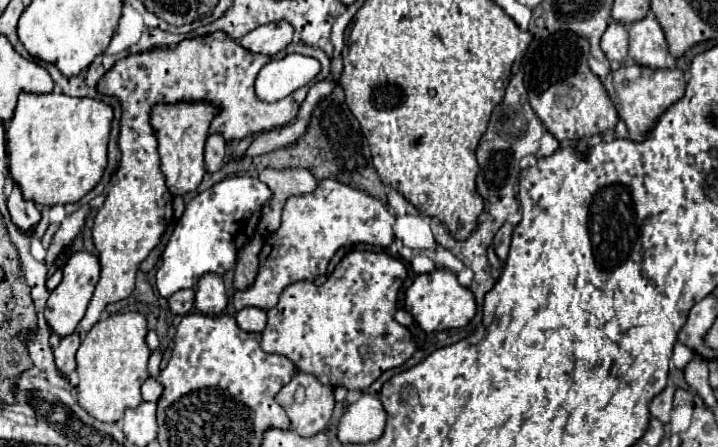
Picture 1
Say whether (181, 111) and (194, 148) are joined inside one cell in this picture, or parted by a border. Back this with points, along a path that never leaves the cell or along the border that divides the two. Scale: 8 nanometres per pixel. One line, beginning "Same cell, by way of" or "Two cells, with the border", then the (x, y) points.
Same cell, by way of (202, 132)

